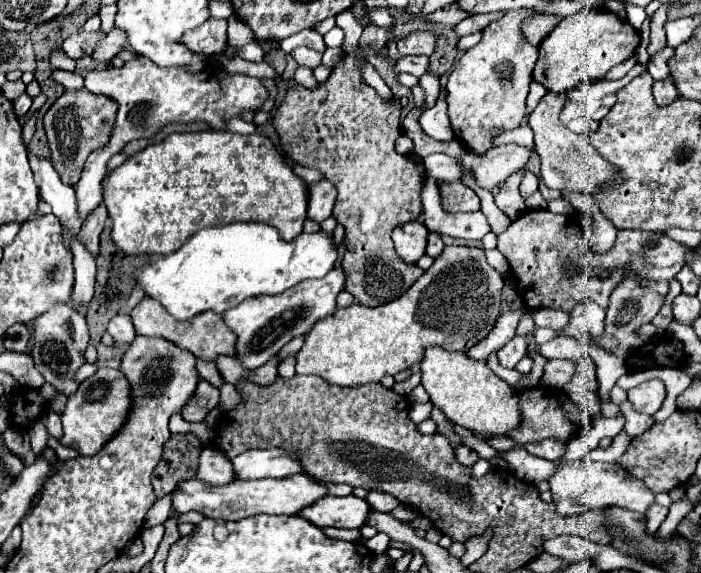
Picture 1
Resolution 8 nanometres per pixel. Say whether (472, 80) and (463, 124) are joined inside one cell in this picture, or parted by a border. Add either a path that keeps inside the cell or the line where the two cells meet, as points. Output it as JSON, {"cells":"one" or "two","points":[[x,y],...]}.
{"cells":"one","points":[[462,123]]}

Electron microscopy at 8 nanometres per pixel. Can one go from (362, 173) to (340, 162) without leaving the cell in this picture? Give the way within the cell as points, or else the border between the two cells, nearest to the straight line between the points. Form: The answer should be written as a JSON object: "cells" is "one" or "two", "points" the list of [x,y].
{"cells":"one","points":[[351,169]]}

